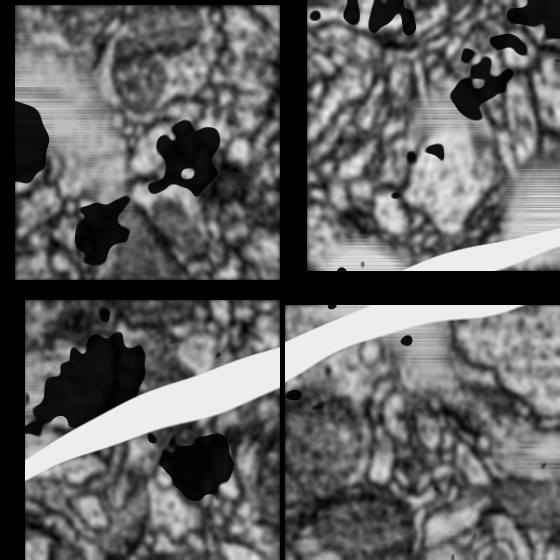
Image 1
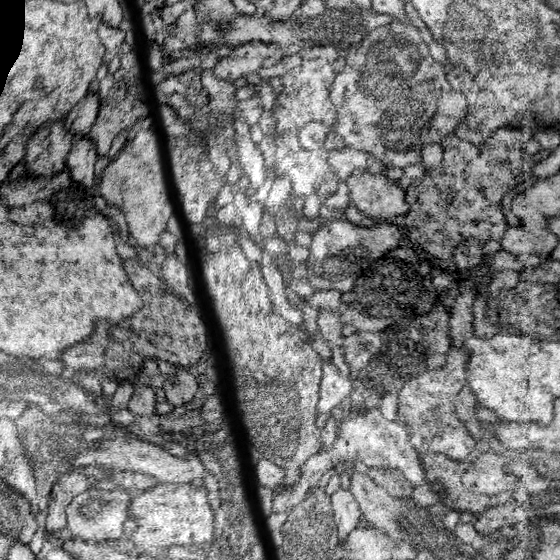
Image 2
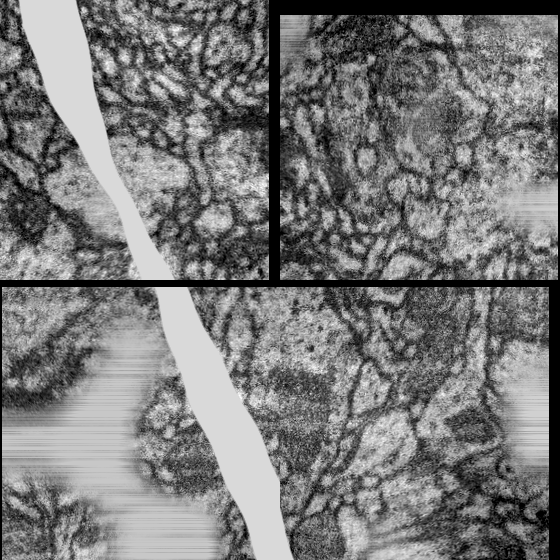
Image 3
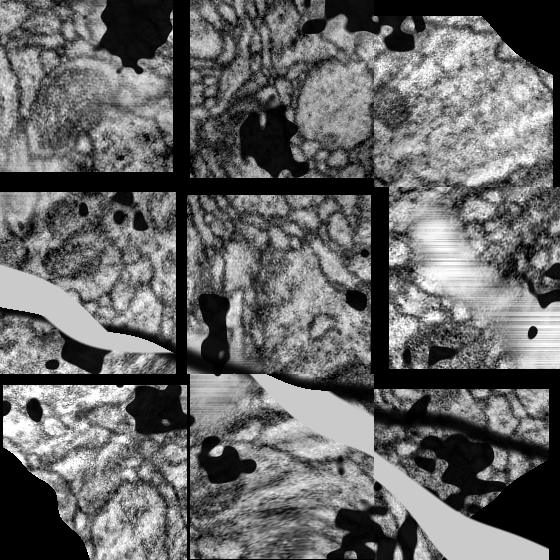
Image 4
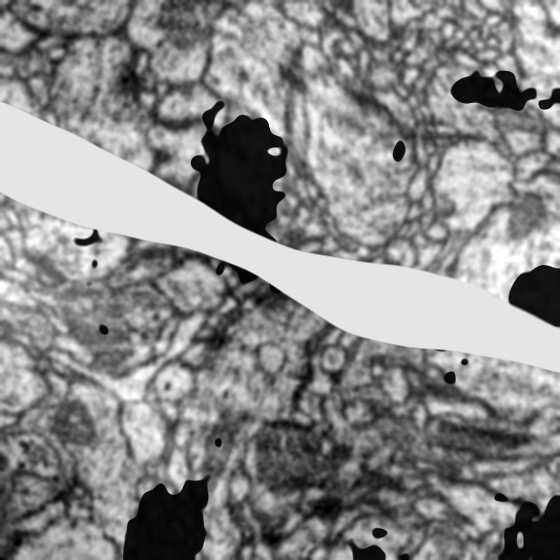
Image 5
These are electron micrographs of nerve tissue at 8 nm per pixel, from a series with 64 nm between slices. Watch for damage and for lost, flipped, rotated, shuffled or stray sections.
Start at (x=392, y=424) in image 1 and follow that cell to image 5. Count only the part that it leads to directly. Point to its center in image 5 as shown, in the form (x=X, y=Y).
(x=334, y=359)

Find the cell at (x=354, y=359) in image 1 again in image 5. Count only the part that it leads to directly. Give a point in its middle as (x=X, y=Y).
(x=229, y=405)

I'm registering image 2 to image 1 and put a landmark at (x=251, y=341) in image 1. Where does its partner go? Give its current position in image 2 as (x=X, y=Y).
(x=307, y=346)

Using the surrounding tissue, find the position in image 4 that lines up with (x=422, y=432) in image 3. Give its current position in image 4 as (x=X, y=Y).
(x=273, y=457)

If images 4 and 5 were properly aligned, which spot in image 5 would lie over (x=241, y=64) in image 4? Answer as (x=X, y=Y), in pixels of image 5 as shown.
(x=393, y=74)

